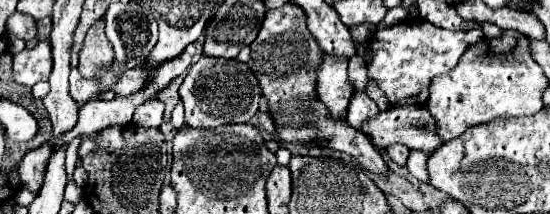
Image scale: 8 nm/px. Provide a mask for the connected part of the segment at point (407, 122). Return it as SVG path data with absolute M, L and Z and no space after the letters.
M403 105L403 107L391 107L383 113L379 113L377 117L369 119L363 125L365 133L371 137L373 145L379 149L385 149L393 143L403 143L409 149L415 151L423 151L423 153L435 153L443 143L441 137L437 133L437 121L433 121L433 115L427 111L425 105Z

